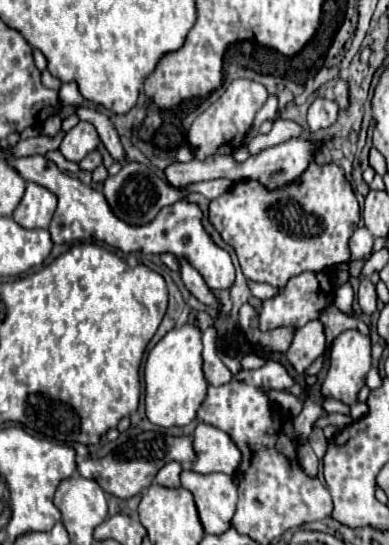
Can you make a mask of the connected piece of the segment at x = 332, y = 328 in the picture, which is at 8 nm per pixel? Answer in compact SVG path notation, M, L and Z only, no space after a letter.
M329 305L323 313L321 313L321 323L325 325L325 336L326 336L326 349L331 345L331 341L347 331L347 329L359 329L363 335L369 335L369 327L359 319L359 317L347 317L343 315L335 305Z

